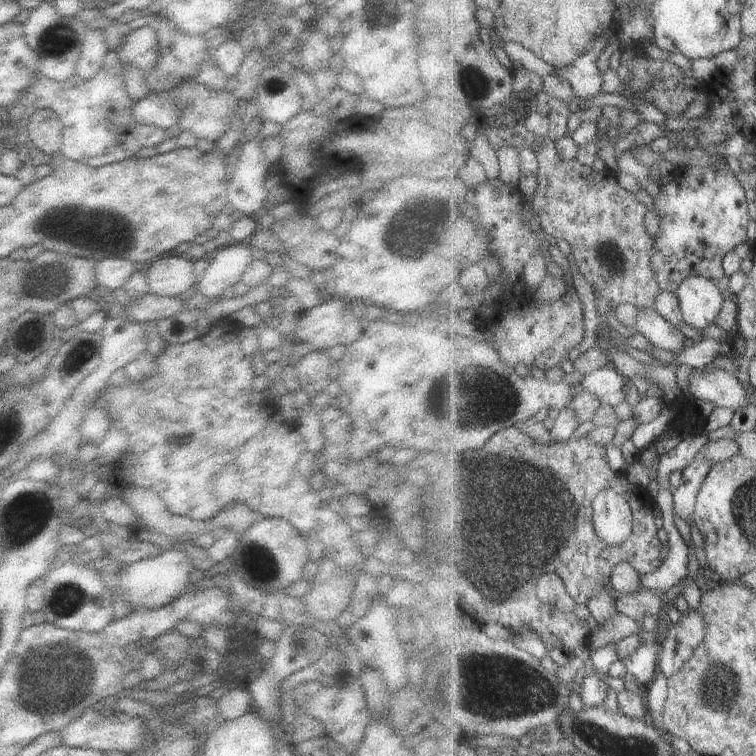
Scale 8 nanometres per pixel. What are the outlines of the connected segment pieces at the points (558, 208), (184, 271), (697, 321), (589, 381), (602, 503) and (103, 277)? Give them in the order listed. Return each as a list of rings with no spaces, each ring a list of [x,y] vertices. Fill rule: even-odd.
[[[535,136],[530,148],[537,153],[540,164],[536,174],[538,186],[530,204],[540,218],[542,232],[571,244],[579,272],[593,289],[599,290],[598,314],[603,316],[607,308],[615,310],[623,303],[634,304],[638,309],[653,309],[662,288],[652,265],[656,240],[645,226],[649,208],[619,184],[613,169],[598,171],[581,164],[576,158],[565,160],[557,150],[556,141],[542,136]]]
[[[175,252],[148,264],[148,292],[160,297],[175,297],[196,284],[194,260]]]
[[[693,275],[685,279],[676,292],[684,322],[696,329],[705,330],[716,322],[717,315],[720,314],[727,299],[726,291],[717,288],[713,279]]]
[[[600,368],[584,375],[579,380],[577,388],[592,392],[598,396],[603,405],[621,404],[627,398],[627,384],[632,380],[627,379],[615,368]]]
[[[606,490],[593,501],[592,510],[597,536],[615,551],[633,532],[632,506],[625,498]]]
[[[101,258],[95,263],[96,284],[112,291],[122,287],[135,271],[135,263],[129,259]]]

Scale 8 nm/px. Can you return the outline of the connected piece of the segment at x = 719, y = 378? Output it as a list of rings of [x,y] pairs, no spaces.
[[[719,367],[709,370],[692,368],[688,377],[688,388],[693,396],[701,400],[709,400],[715,406],[730,408],[733,412],[740,412],[749,404],[749,394],[737,375]]]

